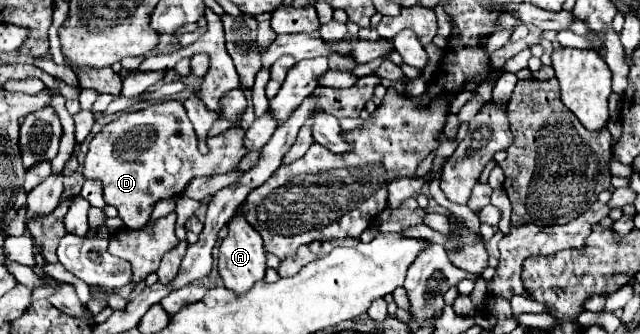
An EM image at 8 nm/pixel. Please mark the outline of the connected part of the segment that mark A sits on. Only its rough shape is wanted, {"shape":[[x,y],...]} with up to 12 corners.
{"shape":[[243,219],[227,223],[219,245],[219,275],[245,293],[263,279],[267,255],[261,235]]}

